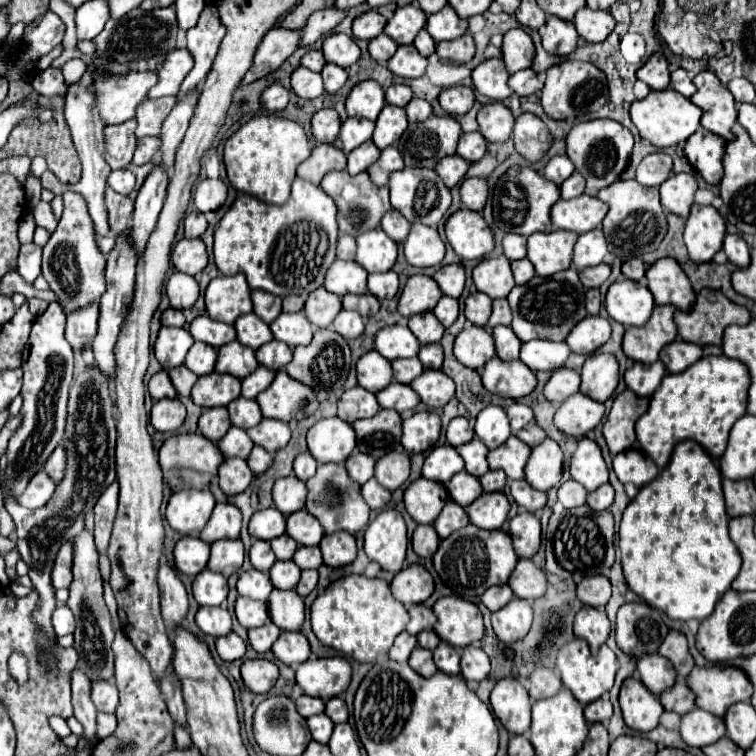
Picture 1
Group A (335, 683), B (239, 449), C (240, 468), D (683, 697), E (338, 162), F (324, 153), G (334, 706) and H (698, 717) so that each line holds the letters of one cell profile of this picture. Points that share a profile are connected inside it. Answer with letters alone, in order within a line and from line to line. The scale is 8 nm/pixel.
A
B
C
D
E F
G
H

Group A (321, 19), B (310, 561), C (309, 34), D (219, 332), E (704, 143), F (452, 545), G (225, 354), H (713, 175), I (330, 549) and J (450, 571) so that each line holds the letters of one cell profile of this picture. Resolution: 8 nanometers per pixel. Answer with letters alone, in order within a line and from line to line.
A C
B
D
E H
F J
G
I

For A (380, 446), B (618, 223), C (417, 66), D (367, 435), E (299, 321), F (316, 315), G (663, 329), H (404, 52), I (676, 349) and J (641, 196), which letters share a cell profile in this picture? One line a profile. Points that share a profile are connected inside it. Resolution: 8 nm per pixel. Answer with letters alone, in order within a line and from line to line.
A D
B J
C H
E
F
G
I

